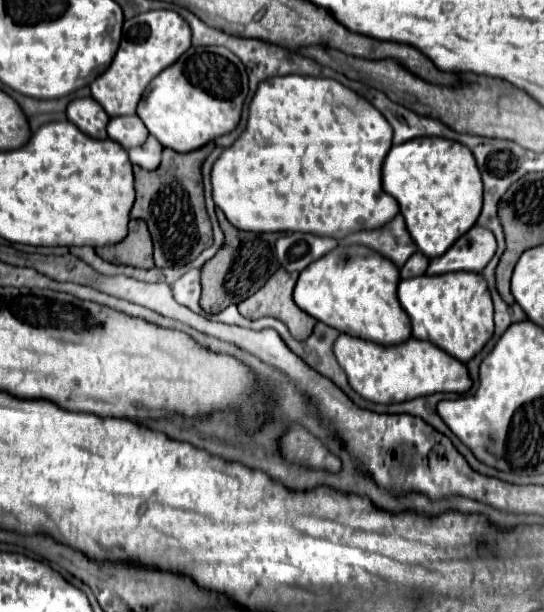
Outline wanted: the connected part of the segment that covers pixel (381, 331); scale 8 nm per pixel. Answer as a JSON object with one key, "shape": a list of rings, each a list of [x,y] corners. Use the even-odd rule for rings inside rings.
{"shape":[[[336,247],[300,273],[294,287],[294,301],[302,311],[340,333],[392,345],[412,337],[408,315],[396,299],[398,281],[398,267],[376,255],[376,251],[368,251],[368,247]]]}

